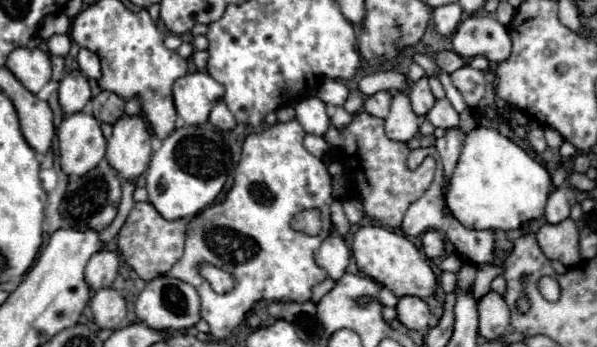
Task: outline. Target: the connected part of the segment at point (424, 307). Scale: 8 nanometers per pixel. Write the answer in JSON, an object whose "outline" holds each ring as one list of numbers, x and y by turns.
{"outline":[[404,296,396,304,398,320,408,328,408,330,424,330,428,328,430,320,430,308,424,300,416,296]]}

